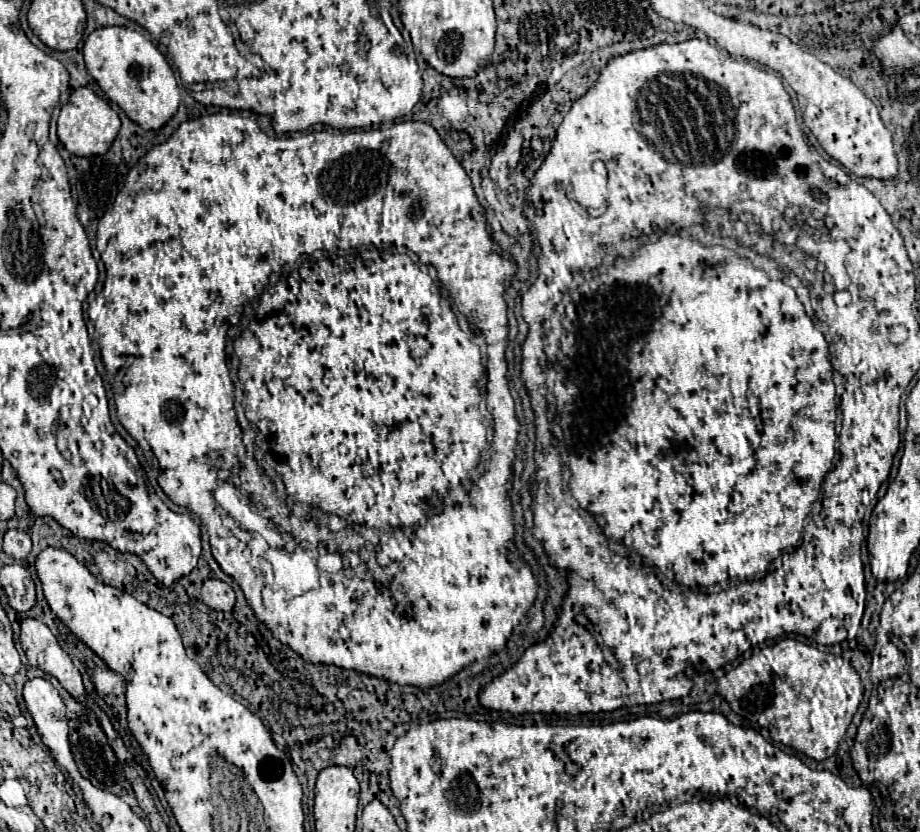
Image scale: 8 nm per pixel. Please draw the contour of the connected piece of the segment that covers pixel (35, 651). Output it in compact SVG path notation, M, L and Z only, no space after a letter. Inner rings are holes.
M34 618L22 620L20 642L30 664L42 668L46 674L52 674L60 684L64 684L74 700L82 700L86 696L78 668L60 648L56 636L48 630L44 622Z

